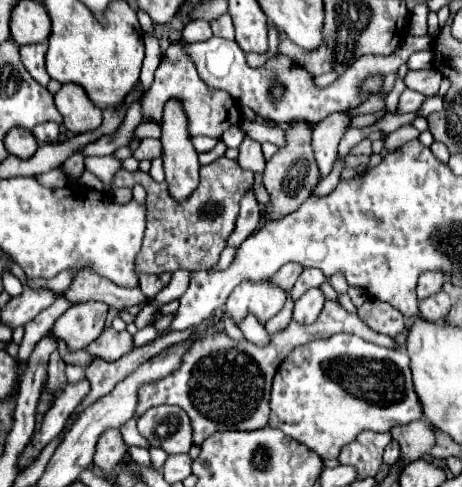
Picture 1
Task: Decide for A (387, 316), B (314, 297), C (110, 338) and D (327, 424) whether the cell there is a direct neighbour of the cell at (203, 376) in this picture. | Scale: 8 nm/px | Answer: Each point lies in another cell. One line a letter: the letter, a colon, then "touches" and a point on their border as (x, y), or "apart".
A: touches (372, 329)
B: touches (314, 321)
C: apart
D: touches (312, 341)

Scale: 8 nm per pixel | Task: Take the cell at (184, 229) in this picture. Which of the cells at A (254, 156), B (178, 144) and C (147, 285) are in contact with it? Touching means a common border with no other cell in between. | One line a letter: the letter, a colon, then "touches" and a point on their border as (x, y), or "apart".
A: touches (244, 167)
B: touches (189, 194)
C: touches (155, 274)

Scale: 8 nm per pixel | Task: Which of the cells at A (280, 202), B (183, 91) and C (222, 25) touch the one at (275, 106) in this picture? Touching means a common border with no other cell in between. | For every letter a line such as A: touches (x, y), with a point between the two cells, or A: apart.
A: touches (301, 121)
B: touches (203, 81)
C: touches (224, 38)

